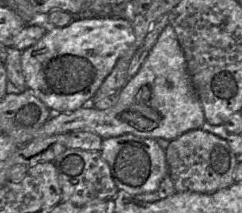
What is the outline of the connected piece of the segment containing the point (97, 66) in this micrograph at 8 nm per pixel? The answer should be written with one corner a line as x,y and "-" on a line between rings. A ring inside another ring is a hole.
125,18
74,19
65,27
49,27
34,45
21,52
26,88
51,111
69,113
90,104
104,79
134,42
132,22

